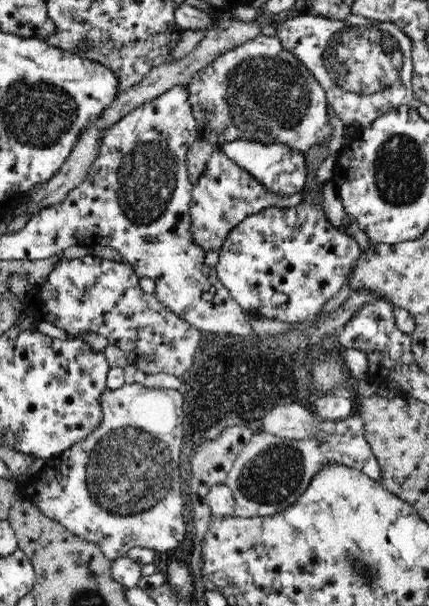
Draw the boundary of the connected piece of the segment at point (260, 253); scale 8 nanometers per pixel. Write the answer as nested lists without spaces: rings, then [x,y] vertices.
[[[320,185],[314,187],[307,195],[304,192],[304,203],[298,207],[262,209],[259,213],[246,217],[230,231],[220,249],[216,265],[217,277],[245,311],[289,324],[301,322],[319,315],[324,303],[345,285],[363,252],[352,237],[340,232],[328,221],[319,204],[320,188]]]

